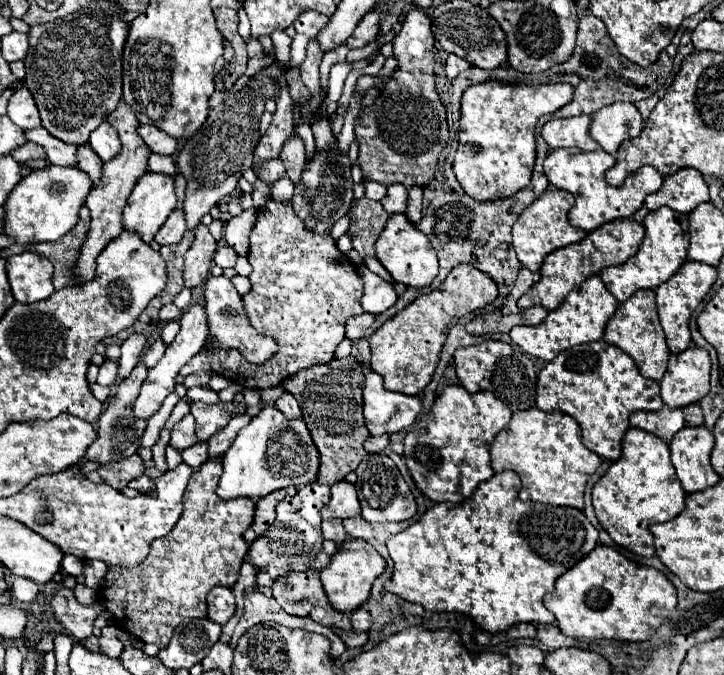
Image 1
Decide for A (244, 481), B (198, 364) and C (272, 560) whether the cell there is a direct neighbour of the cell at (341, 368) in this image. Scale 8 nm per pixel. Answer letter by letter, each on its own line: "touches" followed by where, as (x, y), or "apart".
A: touches (314, 445)
B: touches (306, 368)
C: touches (323, 483)

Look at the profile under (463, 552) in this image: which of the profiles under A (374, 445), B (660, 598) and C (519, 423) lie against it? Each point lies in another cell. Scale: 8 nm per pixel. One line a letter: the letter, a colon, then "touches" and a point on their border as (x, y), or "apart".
A: apart
B: touches (558, 578)
C: touches (531, 499)

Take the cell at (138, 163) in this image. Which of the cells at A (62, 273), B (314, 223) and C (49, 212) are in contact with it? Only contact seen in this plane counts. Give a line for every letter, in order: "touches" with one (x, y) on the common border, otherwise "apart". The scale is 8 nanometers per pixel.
A: touches (82, 242)
B: apart
C: touches (87, 195)

